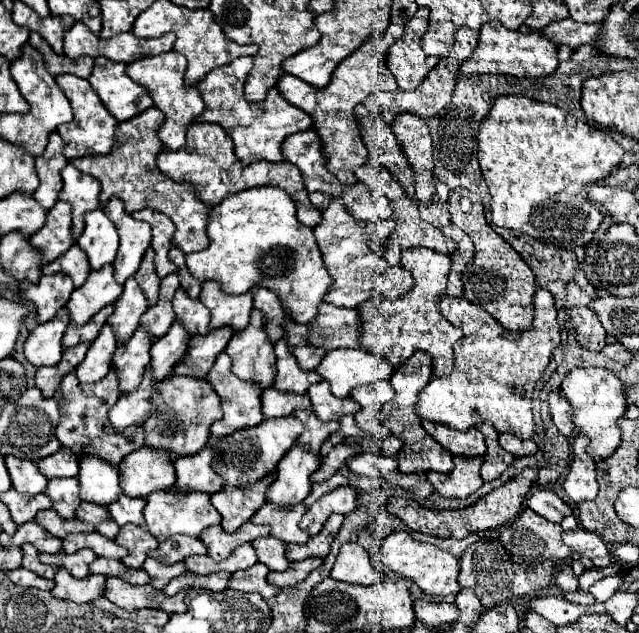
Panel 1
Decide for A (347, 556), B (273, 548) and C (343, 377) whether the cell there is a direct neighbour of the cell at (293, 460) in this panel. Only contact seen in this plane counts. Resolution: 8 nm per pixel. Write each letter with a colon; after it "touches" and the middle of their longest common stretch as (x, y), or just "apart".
A: apart
B: apart
C: apart

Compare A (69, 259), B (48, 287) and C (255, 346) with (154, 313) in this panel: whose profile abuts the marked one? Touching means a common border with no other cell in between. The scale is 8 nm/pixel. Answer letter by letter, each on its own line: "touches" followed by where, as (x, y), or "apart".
A: apart
B: apart
C: apart

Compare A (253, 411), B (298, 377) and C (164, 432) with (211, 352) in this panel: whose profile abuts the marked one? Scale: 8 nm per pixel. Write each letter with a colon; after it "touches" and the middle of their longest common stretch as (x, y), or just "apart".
A: touches (214, 363)
B: apart
C: touches (188, 376)

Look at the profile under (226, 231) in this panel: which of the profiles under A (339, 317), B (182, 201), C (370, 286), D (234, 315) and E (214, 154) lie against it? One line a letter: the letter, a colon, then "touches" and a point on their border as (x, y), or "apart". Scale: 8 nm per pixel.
A: touches (317, 313)
B: touches (206, 234)
C: touches (324, 263)
D: touches (222, 287)
E: touches (274, 186)

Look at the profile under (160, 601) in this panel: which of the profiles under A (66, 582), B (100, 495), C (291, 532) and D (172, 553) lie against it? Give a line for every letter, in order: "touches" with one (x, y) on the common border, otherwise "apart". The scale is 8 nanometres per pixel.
A: touches (105, 587)
B: apart
C: apart
D: apart

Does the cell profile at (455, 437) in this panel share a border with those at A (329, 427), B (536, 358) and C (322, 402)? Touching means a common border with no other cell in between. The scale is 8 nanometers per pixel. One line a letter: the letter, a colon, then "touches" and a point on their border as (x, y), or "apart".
A: apart
B: touches (448, 425)
C: apart

